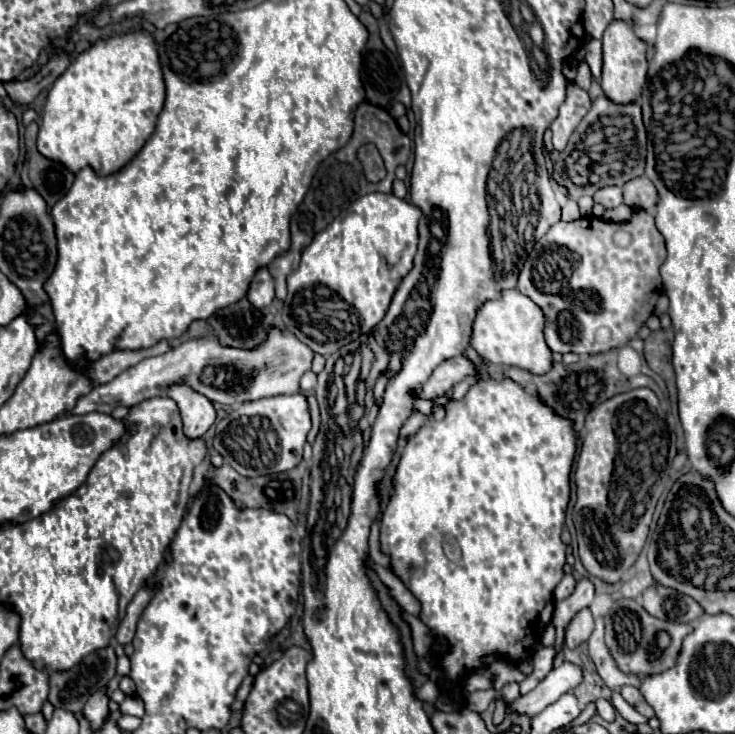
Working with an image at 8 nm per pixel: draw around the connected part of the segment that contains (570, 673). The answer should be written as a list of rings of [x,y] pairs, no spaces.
[[[562,662],[560,666],[552,668],[550,674],[526,696],[518,696],[510,708],[528,714],[530,718],[542,712],[548,704],[556,702],[562,694],[572,692],[582,682],[582,668],[572,662]]]

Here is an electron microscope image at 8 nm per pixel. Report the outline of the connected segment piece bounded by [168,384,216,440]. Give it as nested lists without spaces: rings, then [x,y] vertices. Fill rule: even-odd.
[[[174,384],[168,388],[168,396],[176,400],[182,422],[184,422],[184,434],[190,440],[202,438],[210,426],[216,422],[216,410],[208,398],[202,394],[196,394],[186,384]]]

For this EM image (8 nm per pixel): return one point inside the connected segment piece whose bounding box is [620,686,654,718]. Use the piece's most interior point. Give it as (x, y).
(633, 696)

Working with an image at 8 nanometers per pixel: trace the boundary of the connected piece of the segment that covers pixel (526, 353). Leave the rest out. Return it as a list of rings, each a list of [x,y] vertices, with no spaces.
[[[516,288],[504,290],[498,300],[486,300],[474,318],[470,346],[494,364],[526,368],[532,374],[544,374],[552,368],[552,352],[544,342],[544,314],[538,306]]]

